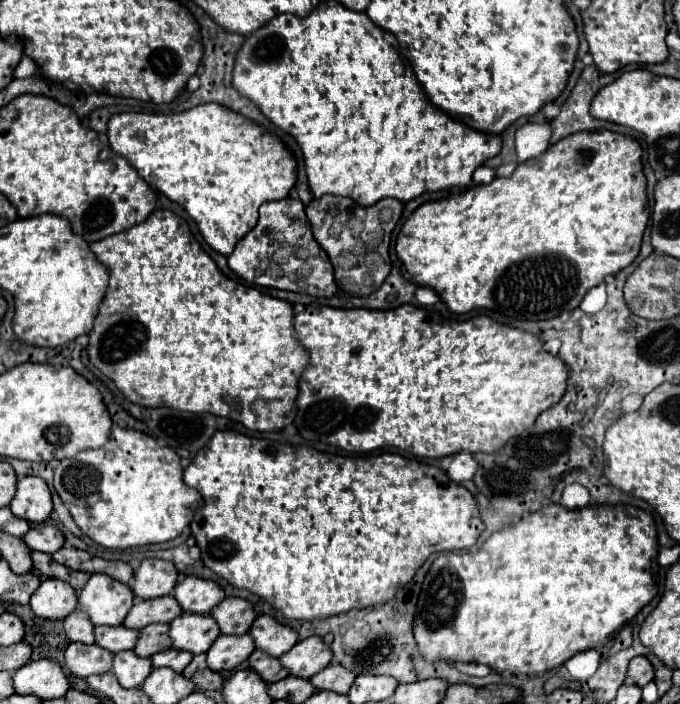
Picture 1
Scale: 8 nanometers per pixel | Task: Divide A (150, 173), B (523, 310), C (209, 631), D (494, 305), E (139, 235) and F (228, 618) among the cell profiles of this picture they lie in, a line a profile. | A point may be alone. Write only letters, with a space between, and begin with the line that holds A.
A
B D
C
E
F

